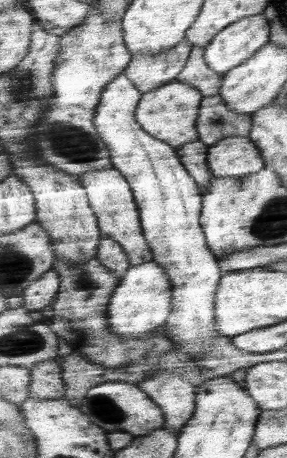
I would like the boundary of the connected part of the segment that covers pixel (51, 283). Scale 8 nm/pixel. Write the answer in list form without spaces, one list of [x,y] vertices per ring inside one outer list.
[[[56,269],[45,273],[24,292],[25,307],[40,316],[42,310],[49,313],[52,304],[58,301],[60,286],[61,274]]]

